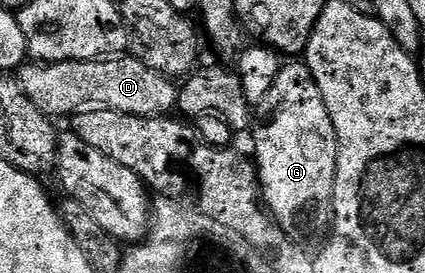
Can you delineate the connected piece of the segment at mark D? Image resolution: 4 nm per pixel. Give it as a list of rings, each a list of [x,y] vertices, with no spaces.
[[[131,55],[98,61],[28,63],[18,70],[17,80],[33,107],[52,119],[67,119],[88,107],[112,109],[130,117],[165,117],[179,103],[176,82]]]

